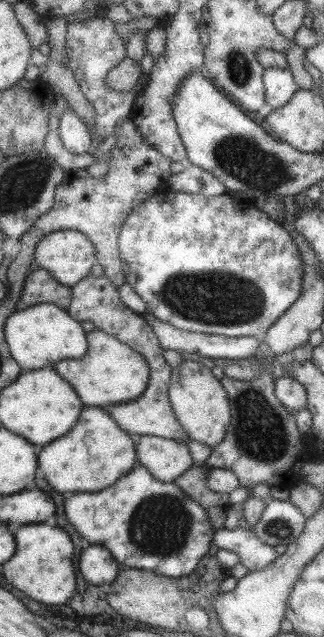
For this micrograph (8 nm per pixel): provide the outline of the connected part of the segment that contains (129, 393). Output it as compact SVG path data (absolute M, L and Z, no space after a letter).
M97 328L86 333L86 340L87 351L83 357L55 362L51 366L53 370L71 384L85 406L103 407L137 399L145 391L150 374L143 357L127 344L115 339L113 335Z

